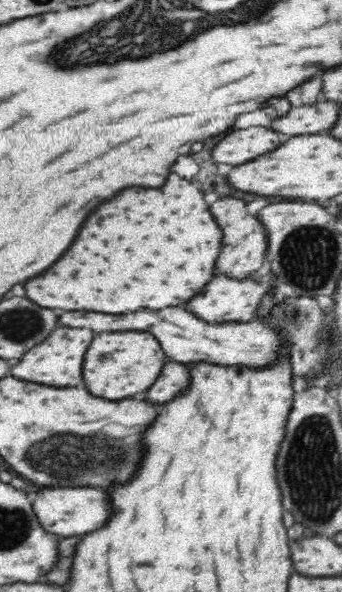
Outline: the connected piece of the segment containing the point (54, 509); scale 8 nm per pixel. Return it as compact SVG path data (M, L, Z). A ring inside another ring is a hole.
M45 487L39 489L34 496L32 510L34 516L42 523L41 527L50 534L58 535L58 537L67 538L70 536L82 536L84 533L90 533L97 528L101 529L110 513L110 500L104 494L101 487L62 487L62 489L52 489Z

